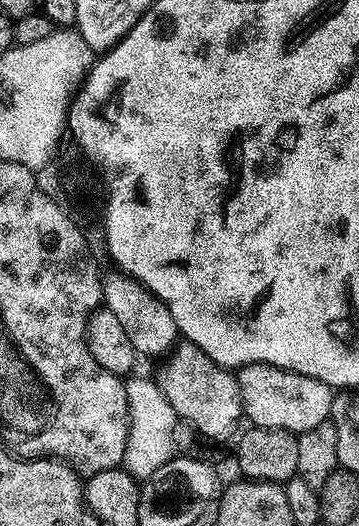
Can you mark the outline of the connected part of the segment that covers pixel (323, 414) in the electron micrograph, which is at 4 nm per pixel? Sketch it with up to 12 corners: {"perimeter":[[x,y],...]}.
{"perimeter":[[241,365],[255,427],[297,435],[332,416],[332,386],[273,365]]}

